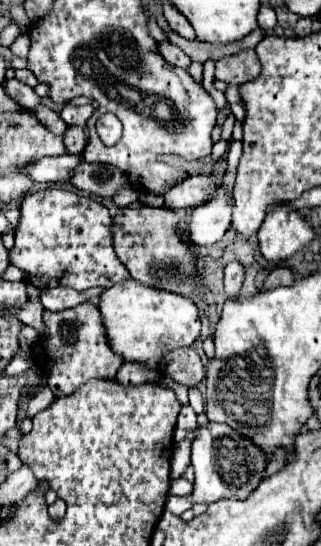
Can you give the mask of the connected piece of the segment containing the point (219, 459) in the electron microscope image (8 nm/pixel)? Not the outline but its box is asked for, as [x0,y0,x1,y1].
[165,423,267,516]

